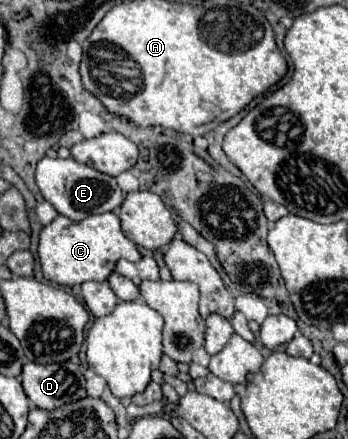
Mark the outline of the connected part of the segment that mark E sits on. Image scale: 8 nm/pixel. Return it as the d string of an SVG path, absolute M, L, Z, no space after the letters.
M42 158L36 166L36 186L44 200L48 200L58 214L68 216L74 222L84 220L84 216L90 214L102 214L112 212L124 202L124 192L116 184L116 178L106 176L86 164L76 162L74 158Z

